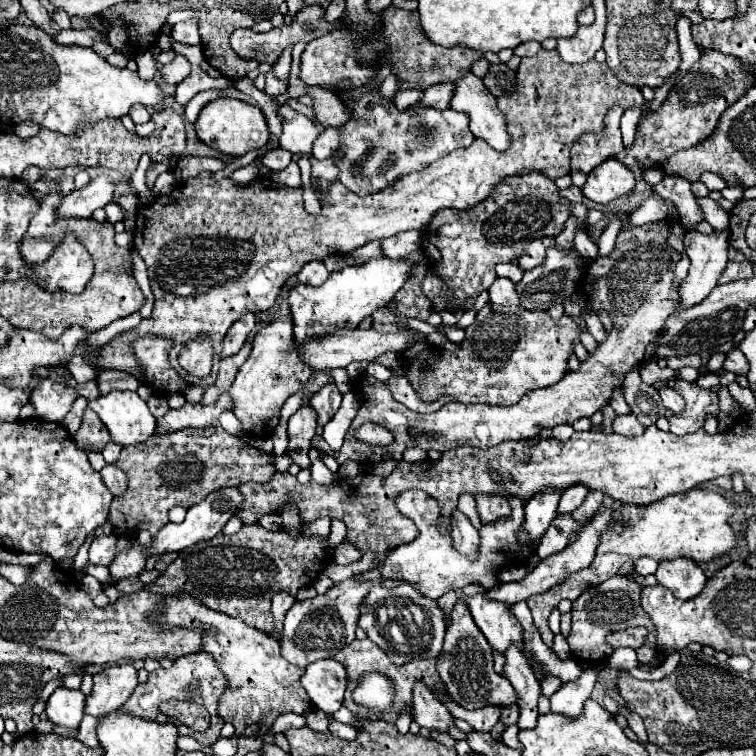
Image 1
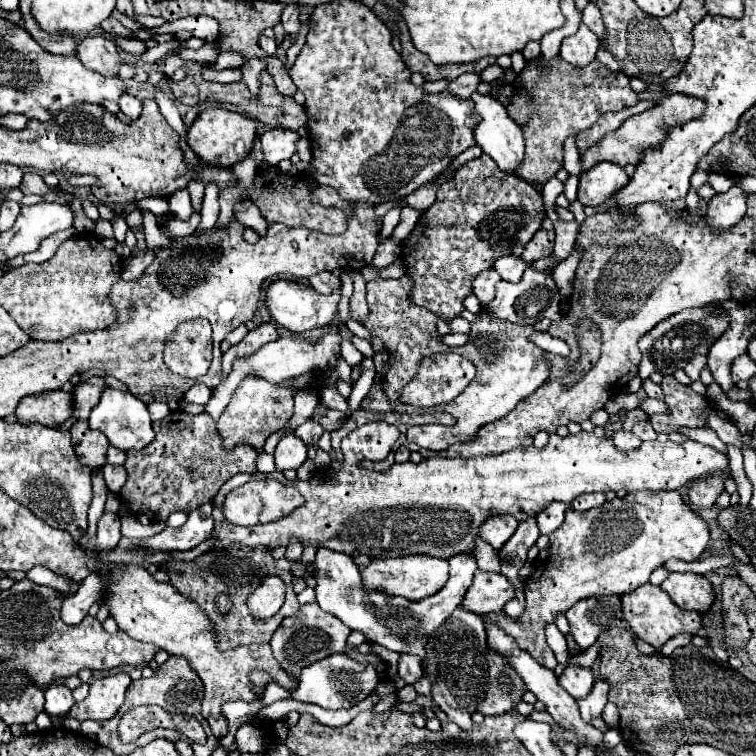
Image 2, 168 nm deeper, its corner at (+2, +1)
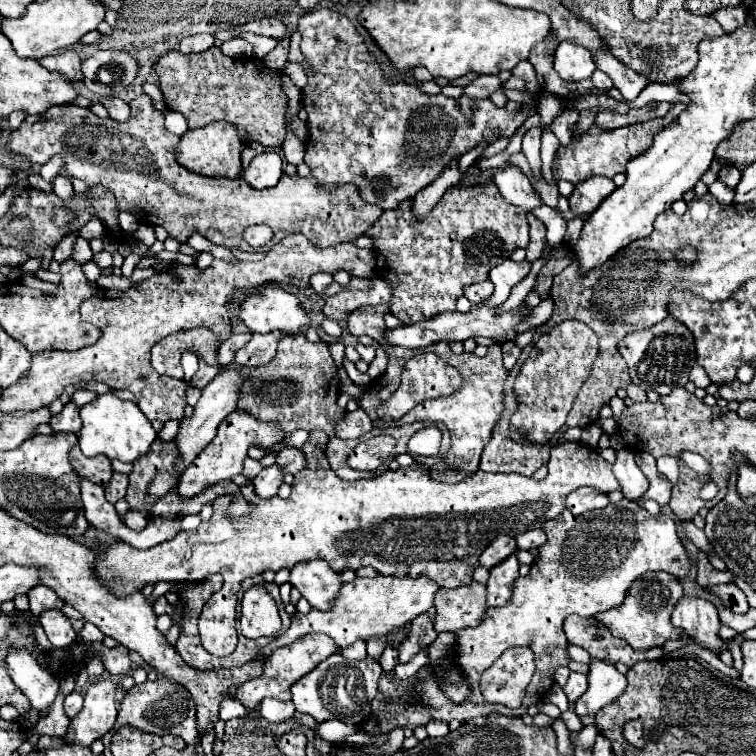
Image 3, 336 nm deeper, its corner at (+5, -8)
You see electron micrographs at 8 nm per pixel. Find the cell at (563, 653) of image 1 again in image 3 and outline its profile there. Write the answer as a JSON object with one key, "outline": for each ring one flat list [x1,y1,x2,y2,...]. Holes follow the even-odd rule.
{"outline":[[553,684,549,693,547,694,549,702,555,704,561,712,565,712,569,709,569,701,567,696,557,684]]}

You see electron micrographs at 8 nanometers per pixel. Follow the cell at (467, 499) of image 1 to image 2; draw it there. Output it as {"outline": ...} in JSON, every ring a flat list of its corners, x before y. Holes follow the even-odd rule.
{"outline":[[476,538,476,560,478,560,478,568,484,572,500,572,500,556,498,552,488,546,488,542,484,542,484,538]]}

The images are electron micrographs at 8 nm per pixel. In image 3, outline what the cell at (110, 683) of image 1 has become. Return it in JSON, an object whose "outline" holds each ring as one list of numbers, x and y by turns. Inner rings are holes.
{"outline":[[97,679,89,685,81,713,71,719,69,731,65,735,67,743,89,747,95,739,103,737,107,731,113,729,117,717,115,687,117,685,109,679]]}

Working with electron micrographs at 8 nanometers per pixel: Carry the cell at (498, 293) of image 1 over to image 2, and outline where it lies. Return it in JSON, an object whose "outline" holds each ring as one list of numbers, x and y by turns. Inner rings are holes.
{"outline":[[494,268,476,276,476,282,472,282,472,288,482,304,492,302,492,298,496,296,496,282,498,280,500,280,500,274,496,274]]}

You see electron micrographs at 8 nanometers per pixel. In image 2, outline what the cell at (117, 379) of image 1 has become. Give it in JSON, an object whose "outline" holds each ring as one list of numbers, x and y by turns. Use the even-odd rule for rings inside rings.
{"outline":[[92,376,90,380,78,384,74,388,74,418,78,420,88,420,90,410,96,406,100,400,100,394,104,392,106,382,102,376]]}

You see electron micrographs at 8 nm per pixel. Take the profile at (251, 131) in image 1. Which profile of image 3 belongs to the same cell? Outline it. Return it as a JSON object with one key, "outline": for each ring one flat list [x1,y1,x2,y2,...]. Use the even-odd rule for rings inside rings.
{"outline":[[211,123,207,127,187,131,175,151,177,163,193,173,201,173,205,177,221,177,221,179,237,179,241,175,241,141,237,129,231,123]]}

